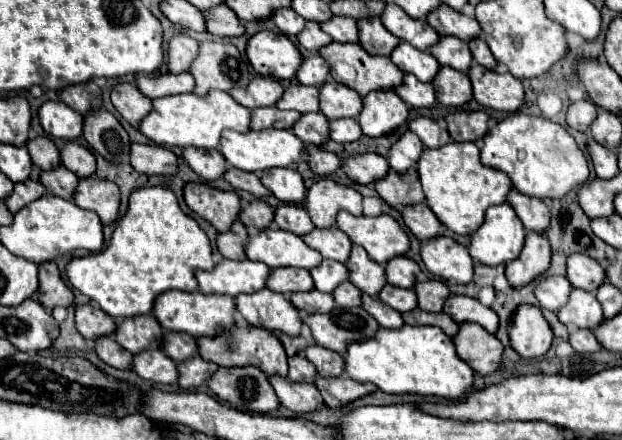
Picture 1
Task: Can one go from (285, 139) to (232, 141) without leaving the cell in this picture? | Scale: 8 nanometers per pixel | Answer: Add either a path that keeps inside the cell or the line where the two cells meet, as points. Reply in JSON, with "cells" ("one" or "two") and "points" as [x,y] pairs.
{"cells":"one","points":[[283,134],[261,150]]}

